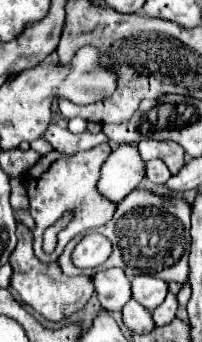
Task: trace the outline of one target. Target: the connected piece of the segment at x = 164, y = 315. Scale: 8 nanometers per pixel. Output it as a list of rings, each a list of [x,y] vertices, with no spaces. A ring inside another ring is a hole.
[[[168,294],[166,300],[164,300],[164,304],[158,306],[158,308],[152,312],[156,326],[166,326],[166,324],[170,324],[170,322],[176,318],[176,308],[178,308],[176,296],[174,296],[174,294]]]

